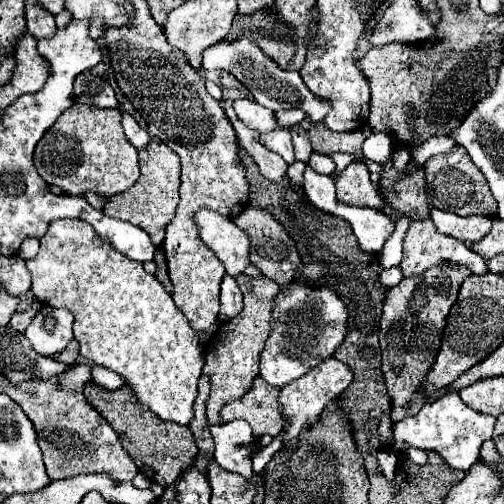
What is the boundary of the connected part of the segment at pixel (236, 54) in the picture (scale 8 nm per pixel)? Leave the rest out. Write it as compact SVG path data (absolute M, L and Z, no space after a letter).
M240 35L236 41L226 43L220 41L212 47L208 47L204 51L204 63L206 69L214 71L214 69L226 69L230 71L240 83L244 83L250 93L254 95L254 101L258 101L260 105L268 107L270 111L278 111L278 109L304 109L308 119L312 123L322 121L326 117L326 113L330 113L330 101L322 101L322 97L314 97L314 93L310 93L310 89L306 89L306 83L302 81L300 73L292 73L292 71L282 71L260 47L256 47L246 35Z

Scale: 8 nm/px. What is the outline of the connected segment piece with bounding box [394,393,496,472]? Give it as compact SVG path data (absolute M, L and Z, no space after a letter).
M448 393L426 403L416 417L394 423L394 443L400 453L406 453L408 447L436 451L452 469L466 472L479 460L480 447L492 437L494 423L496 419L492 415L476 413L468 405L462 405L458 393Z

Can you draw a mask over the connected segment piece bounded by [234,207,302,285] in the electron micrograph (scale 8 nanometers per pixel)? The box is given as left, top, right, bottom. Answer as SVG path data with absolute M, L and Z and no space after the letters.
M244 207L244 211L234 219L234 223L250 237L252 265L262 269L262 273L266 277L270 277L272 281L276 281L278 285L292 283L302 265L302 259L298 255L294 241L286 235L286 229L282 229L282 225L278 225L278 221L274 221L274 217L270 217L270 211L264 211L258 207Z

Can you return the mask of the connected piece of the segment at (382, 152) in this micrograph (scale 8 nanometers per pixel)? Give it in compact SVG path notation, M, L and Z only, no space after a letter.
M372 133L363 143L364 156L375 163L383 164L393 153L392 139L386 133Z

